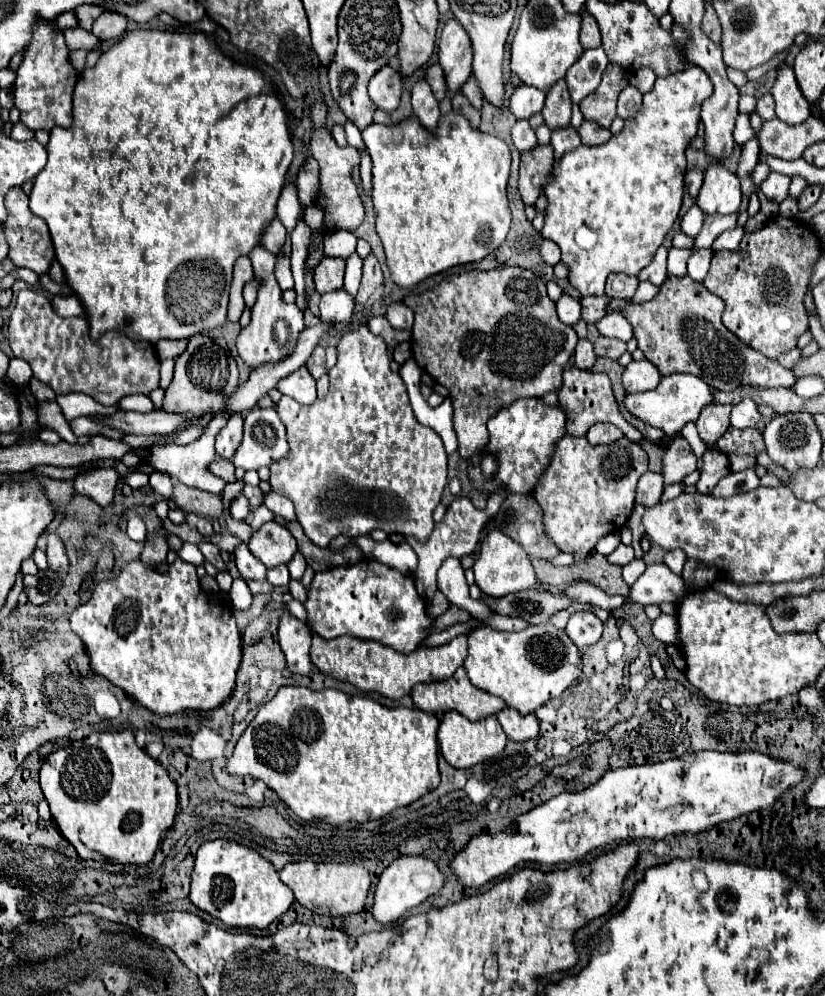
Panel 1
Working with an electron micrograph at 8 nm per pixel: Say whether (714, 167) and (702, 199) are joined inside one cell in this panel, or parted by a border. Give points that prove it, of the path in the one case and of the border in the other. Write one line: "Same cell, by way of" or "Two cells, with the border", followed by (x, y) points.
Same cell, by way of (708, 183)

